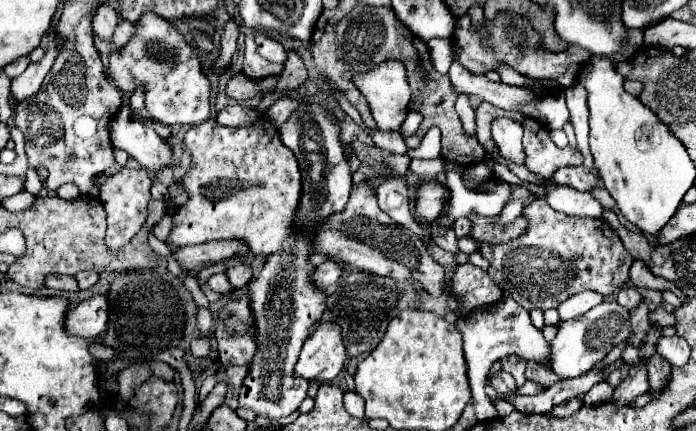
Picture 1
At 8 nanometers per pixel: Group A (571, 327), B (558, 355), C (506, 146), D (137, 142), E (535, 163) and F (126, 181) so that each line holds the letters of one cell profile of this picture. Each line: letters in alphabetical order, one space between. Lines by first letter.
A B
C
D
E
F

